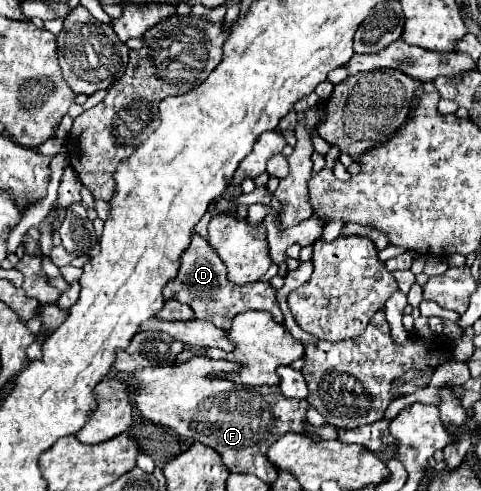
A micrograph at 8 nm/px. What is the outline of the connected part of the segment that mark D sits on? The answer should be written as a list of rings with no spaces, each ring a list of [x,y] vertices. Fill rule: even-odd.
[[[193,235],[191,237],[191,245],[183,251],[181,255],[181,267],[179,267],[179,273],[175,279],[169,281],[169,285],[163,289],[163,297],[169,301],[169,299],[179,299],[181,303],[203,303],[203,305],[191,305],[193,313],[197,319],[207,319],[211,321],[213,325],[217,325],[219,329],[229,329],[229,323],[233,319],[233,315],[237,313],[243,313],[243,311],[249,311],[249,309],[261,309],[261,311],[269,311],[273,315],[273,319],[277,323],[283,321],[283,315],[281,315],[281,309],[279,309],[279,303],[275,299],[275,289],[265,283],[263,289],[261,289],[261,303],[263,305],[247,305],[245,303],[245,287],[239,287],[239,285],[233,285],[229,279],[227,279],[227,269],[221,261],[221,257],[217,255],[217,251],[207,243],[207,239],[203,239],[201,235]]]

